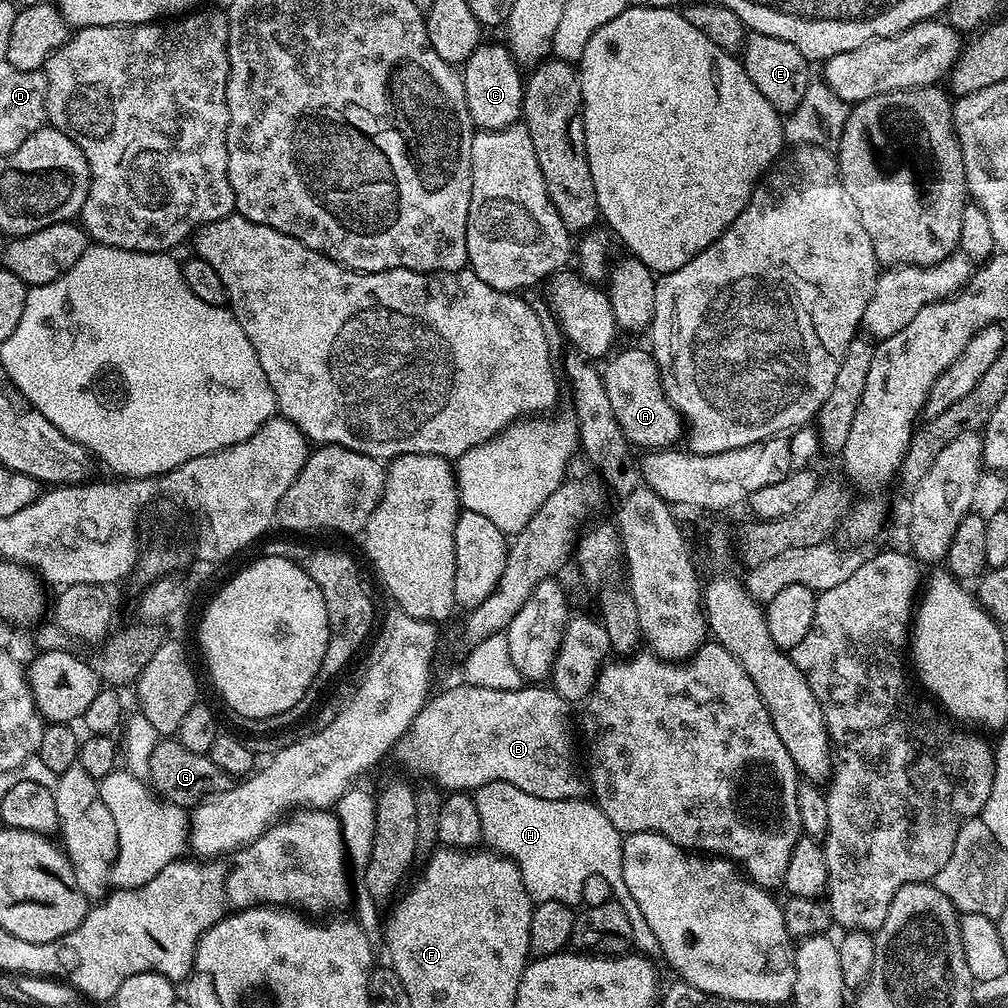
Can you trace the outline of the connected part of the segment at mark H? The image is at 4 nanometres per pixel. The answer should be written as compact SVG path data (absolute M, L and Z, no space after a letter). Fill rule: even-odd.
M490 782L475 789L478 816L482 818L484 831L483 843L493 852L507 856L517 866L526 882L526 890L536 903L562 902L569 903L568 880L588 880L591 876L601 876L604 880L622 881L622 846L624 836L602 814L600 807L588 798L575 800L547 800L534 798L526 790L518 790L510 782Z

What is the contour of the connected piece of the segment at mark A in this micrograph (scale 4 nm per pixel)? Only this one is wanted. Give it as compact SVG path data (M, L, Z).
M644 347L624 348L618 352L607 361L608 365L603 365L602 375L610 407L614 410L614 418L618 418L618 426L622 426L622 434L626 434L628 443L637 449L668 450L679 445L676 443L679 440L681 443L686 425L680 411L666 398L660 371L651 351Z

